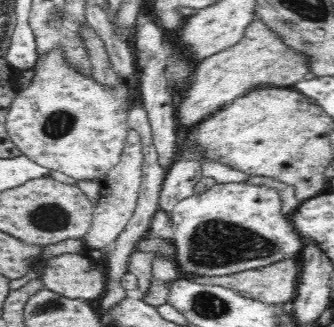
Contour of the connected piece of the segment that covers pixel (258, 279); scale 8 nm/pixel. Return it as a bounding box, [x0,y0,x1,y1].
[181,258,300,306]

